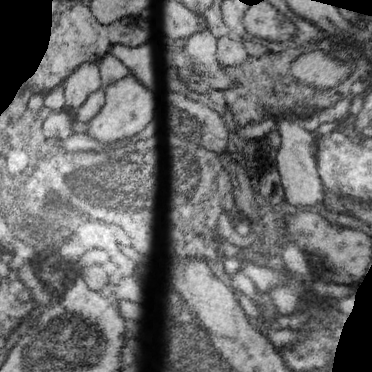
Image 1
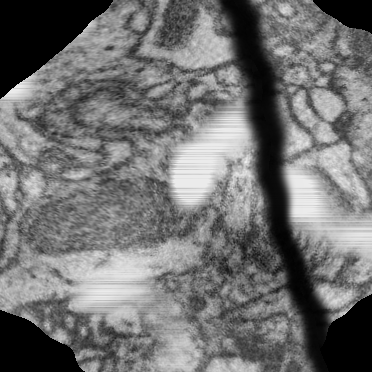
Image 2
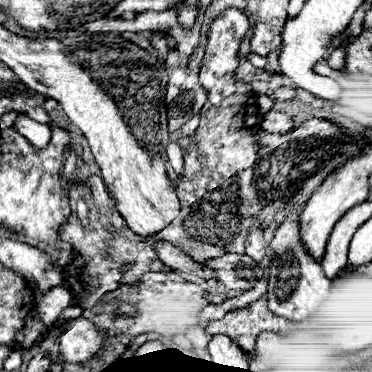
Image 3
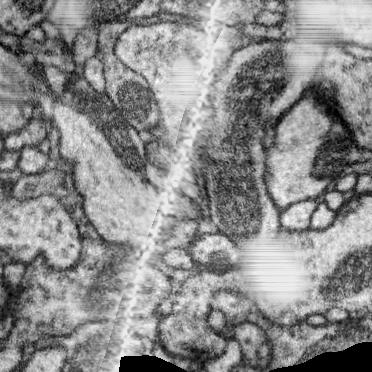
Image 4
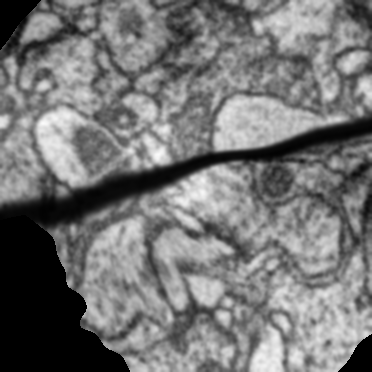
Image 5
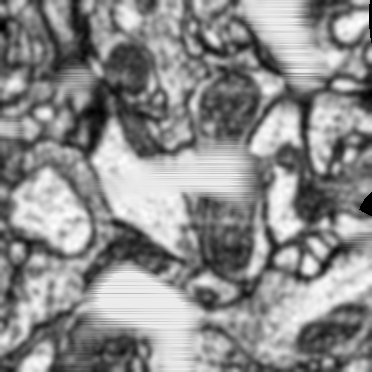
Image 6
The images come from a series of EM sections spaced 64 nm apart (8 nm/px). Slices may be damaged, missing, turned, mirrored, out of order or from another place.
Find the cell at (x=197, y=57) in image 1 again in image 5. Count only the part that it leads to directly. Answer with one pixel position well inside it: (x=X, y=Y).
(x=37, y=27)

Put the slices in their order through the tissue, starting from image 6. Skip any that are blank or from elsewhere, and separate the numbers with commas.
6, 4, 5, 3, 2, 1

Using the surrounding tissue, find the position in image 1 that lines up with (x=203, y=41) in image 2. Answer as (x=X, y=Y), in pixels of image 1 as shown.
(x=76, y=315)

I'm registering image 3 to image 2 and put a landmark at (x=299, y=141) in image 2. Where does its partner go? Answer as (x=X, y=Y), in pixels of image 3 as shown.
(x=316, y=251)

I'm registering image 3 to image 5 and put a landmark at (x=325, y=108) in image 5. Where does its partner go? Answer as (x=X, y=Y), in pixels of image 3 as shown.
(x=75, y=126)

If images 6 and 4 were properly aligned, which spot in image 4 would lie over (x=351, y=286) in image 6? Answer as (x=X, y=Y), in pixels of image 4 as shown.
(x=360, y=235)

